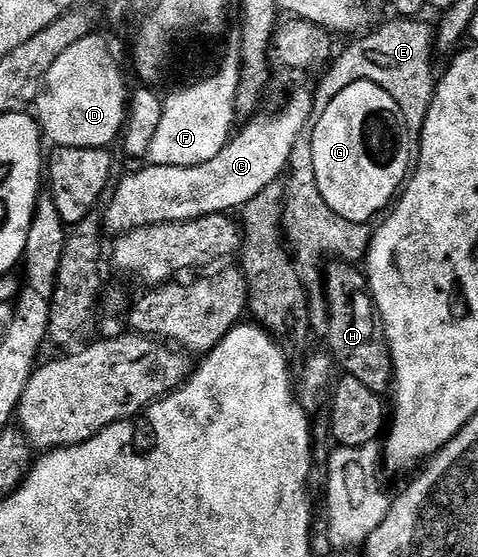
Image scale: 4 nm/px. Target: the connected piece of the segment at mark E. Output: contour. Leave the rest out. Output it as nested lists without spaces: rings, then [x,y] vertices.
[[[390,18],[387,24],[359,35],[355,39],[358,40],[355,44],[348,45],[342,53],[339,51],[329,67],[321,73],[323,76],[318,88],[313,89],[313,119],[318,120],[322,117],[324,110],[328,110],[329,104],[336,99],[336,94],[340,94],[340,90],[344,90],[344,86],[352,86],[352,82],[361,80],[372,82],[380,86],[380,90],[388,90],[388,94],[392,94],[392,102],[396,102],[400,110],[400,129],[402,128],[400,147],[405,152],[417,153],[418,142],[422,139],[422,127],[426,121],[428,100],[422,96],[410,96],[405,100],[398,88],[426,87],[430,90],[435,87],[434,72],[430,69],[430,44],[432,48],[436,36],[431,25],[429,28],[428,25],[421,24],[422,22],[418,18]]]

